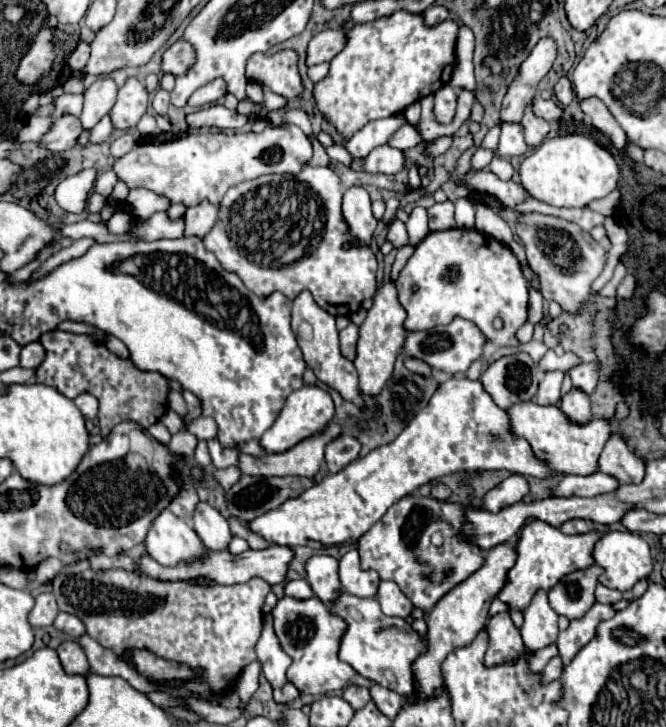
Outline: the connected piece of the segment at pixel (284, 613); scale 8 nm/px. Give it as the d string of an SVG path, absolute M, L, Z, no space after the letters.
M284 596L272 614L282 650L292 658L288 680L300 690L300 694L338 692L350 684L356 670L338 658L340 636L344 636L344 620L340 620L340 616L332 616L328 606L324 606L316 596L310 600L294 600Z

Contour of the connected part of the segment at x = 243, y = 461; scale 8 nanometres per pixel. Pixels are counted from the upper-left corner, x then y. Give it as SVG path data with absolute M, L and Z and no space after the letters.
M330 424L326 432L306 438L294 448L280 452L280 454L266 454L266 456L248 456L240 454L238 468L242 474L248 476L304 476L314 478L314 474L320 470L320 462L324 460L324 448L330 440L334 440L340 434L340 424Z

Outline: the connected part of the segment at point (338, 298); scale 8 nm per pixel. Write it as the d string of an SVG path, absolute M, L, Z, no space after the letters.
M306 164L296 176L264 174L254 180L240 182L224 194L218 220L204 236L204 244L216 254L224 270L236 272L244 286L260 298L270 296L272 292L282 292L294 300L302 290L310 290L316 304L332 316L352 316L360 308L362 300L374 296L378 264L368 246L356 246L352 250L342 248L342 244L348 240L348 228L342 222L340 206L340 178L330 168Z

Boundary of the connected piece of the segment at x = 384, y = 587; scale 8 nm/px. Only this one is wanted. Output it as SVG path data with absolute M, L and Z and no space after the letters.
M380 582L376 600L382 606L382 612L386 616L400 616L400 618L408 618L414 610L412 602L408 600L408 596L404 596L404 592L400 592L398 584L394 582Z

